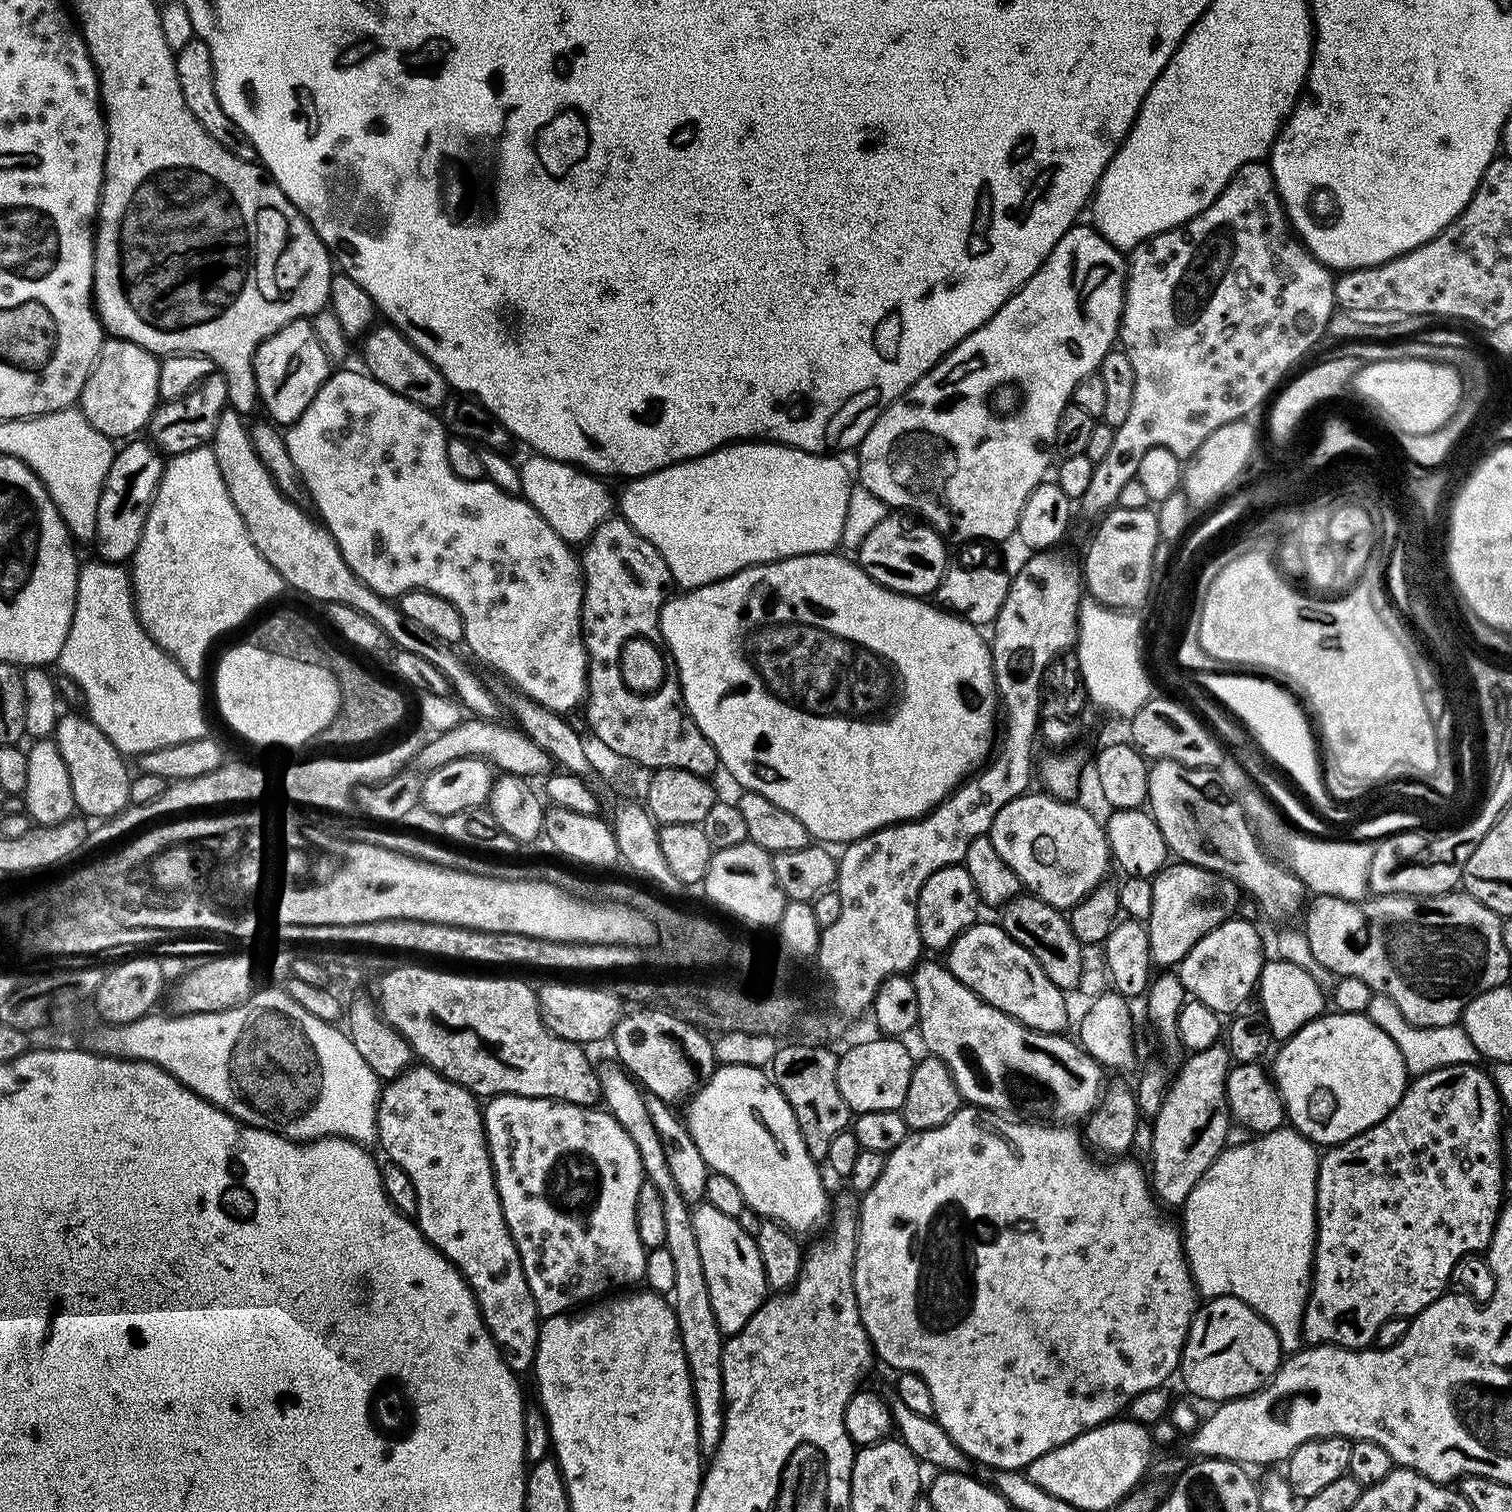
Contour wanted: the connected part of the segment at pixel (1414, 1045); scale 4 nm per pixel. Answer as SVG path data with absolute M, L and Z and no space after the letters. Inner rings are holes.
M1376 994L1373 995L1370 1006L1366 1015L1372 1020L1374 1026L1382 1030L1394 1042L1402 1052L1405 1059L1406 1070L1413 1077L1426 1074L1430 1070L1438 1070L1442 1066L1454 1066L1455 1064L1475 1064L1481 1063L1482 1057L1478 1049L1475 1048L1474 1042L1467 1036L1467 1032L1459 1023L1450 1026L1434 1026L1433 1028L1419 1028L1418 1025L1412 1024L1390 1002L1390 998Z

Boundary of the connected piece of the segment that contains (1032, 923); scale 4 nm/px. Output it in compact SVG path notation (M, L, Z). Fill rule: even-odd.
M1021 894L1014 900L1003 905L1004 920L1002 926L1014 942L1023 944L1030 949L1034 958L1042 966L1044 973L1061 990L1069 990L1080 980L1084 972L1084 952L1079 938L1068 925L1067 915L1059 908L1051 908L1046 902L1042 902L1035 895Z

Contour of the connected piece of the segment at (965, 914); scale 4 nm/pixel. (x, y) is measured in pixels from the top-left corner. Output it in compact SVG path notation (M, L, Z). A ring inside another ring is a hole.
M951 864L926 878L916 903L916 921L920 931L920 942L925 949L943 953L964 933L977 923L976 911L982 908L980 895L976 893L974 882L967 868Z

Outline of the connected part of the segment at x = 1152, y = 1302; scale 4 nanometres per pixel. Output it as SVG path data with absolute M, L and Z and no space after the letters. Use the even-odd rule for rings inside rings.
M961 1106L961 1108L960 1108L960 1109L959 1109L959 1110L958 1110L958 1111L956 1111L956 1112L955 1112L955 1113L954 1113L954 1115L952 1115L952 1116L951 1116L951 1118L949 1118L949 1120L948 1120L948 1121L946 1121L946 1123L944 1123L944 1124L943 1124L943 1125L942 1125L942 1126L938 1126L938 1127L937 1127L937 1128L926 1128L926 1129L923 1129L923 1131L920 1131L920 1130L916 1130L916 1131L913 1131L913 1132L912 1132L912 1133L911 1133L911 1134L909 1134L909 1135L907 1135L907 1136L906 1136L906 1138L905 1138L905 1140L904 1140L904 1141L903 1141L903 1142L902 1142L902 1143L901 1143L901 1144L900 1144L900 1145L898 1145L898 1146L897 1146L897 1148L894 1148L894 1149L893 1149L893 1151L892 1151L892 1152L889 1152L889 1153L887 1153L887 1156L886 1156L886 1159L885 1159L885 1160L888 1160L888 1161L886 1161L886 1162L885 1162L885 1164L884 1164L884 1169L882 1169L882 1170L881 1170L881 1172L880 1172L880 1173L878 1173L878 1174L877 1174L877 1176L876 1176L876 1181L874 1181L874 1182L873 1182L873 1184L872 1184L872 1185L870 1185L870 1186L869 1186L869 1188L868 1188L868 1193L866 1193L866 1194L865 1194L865 1196L864 1196L864 1198L863 1198L863 1196L862 1196L862 1199L861 1199L861 1200L860 1200L860 1201L859 1201L859 1219L858 1219L858 1231L857 1231L857 1234L856 1234L856 1263L855 1263L855 1264L853 1264L853 1265L852 1265L852 1281L853 1281L853 1282L854 1282L854 1294L855 1294L855 1295L856 1295L856 1301L857 1301L857 1302L858 1302L858 1310L859 1310L859 1311L860 1311L860 1317L861 1317L861 1318L862 1318L862 1326L863 1326L863 1327L864 1327L864 1329L865 1329L865 1330L866 1330L866 1334L867 1334L867 1335L868 1335L868 1340L869 1340L869 1341L870 1341L870 1343L871 1343L871 1344L872 1344L872 1350L873 1350L873 1353L875 1353L875 1355L876 1355L876 1356L877 1356L877 1357L879 1357L879 1359L880 1359L880 1356L881 1356L881 1358L882 1358L882 1359L884 1359L884 1360L885 1360L885 1362L886 1362L886 1363L888 1363L888 1364L889 1364L889 1366L890 1366L890 1367L892 1367L892 1368L897 1368L897 1370L896 1370L896 1372L897 1372L897 1373L900 1373L900 1374L901 1374L901 1373L912 1373L912 1374L914 1374L914 1375L918 1375L918 1376L920 1376L920 1377L921 1377L921 1379L923 1379L923 1380L924 1380L924 1382L925 1382L925 1384L926 1384L926 1386L927 1386L927 1387L928 1387L928 1391L929 1391L929 1392L930 1392L930 1398L931 1398L931 1399L932 1399L932 1402L933 1402L933 1410L934 1410L934 1419L935 1419L935 1421L936 1421L936 1422L937 1422L937 1423L939 1423L939 1424L940 1424L940 1426L941 1426L941 1428L942 1428L942 1430L944 1430L944 1431L945 1431L945 1432L946 1432L946 1434L948 1434L948 1435L949 1435L949 1438L951 1438L951 1439L952 1439L952 1440L953 1440L953 1442L954 1442L954 1443L955 1443L955 1444L956 1444L956 1445L957 1445L957 1447L959 1447L959 1448L960 1448L960 1449L961 1449L961 1451L963 1451L963 1452L964 1452L964 1453L965 1453L965 1455L967 1455L967 1456L968 1456L968 1459L969 1459L969 1460L970 1460L970 1461L972 1461L972 1462L975 1462L975 1463L976 1463L976 1464L977 1464L977 1462L978 1462L978 1463L980 1463L980 1464L989 1464L989 1466L988 1466L988 1468L989 1468L989 1469L992 1469L992 1470L993 1470L993 1469L1017 1469L1017 1470L1024 1470L1024 1469L1027 1469L1027 1467L1028 1467L1028 1465L1029 1465L1029 1464L1031 1464L1031 1463L1032 1463L1032 1462L1034 1462L1034 1460L1035 1460L1035 1459L1038 1459L1038 1458L1039 1458L1039 1456L1042 1456L1042 1455L1044 1455L1044 1454L1046 1454L1046 1453L1047 1453L1047 1452L1048 1452L1048 1451L1050 1451L1050 1450L1052 1450L1052 1449L1053 1449L1053 1448L1056 1448L1056 1447L1060 1447L1060 1446L1062 1446L1062 1445L1063 1445L1063 1444L1064 1444L1064 1443L1068 1443L1068 1442L1070 1442L1070 1441L1071 1441L1071 1440L1072 1440L1072 1439L1074 1439L1074 1438L1075 1438L1075 1437L1076 1437L1076 1436L1078 1436L1078 1435L1081 1435L1081 1434L1082 1434L1082 1433L1083 1433L1083 1432L1086 1432L1086 1431L1090 1431L1090 1430L1091 1430L1091 1429L1092 1429L1092 1428L1094 1428L1094 1427L1098 1427L1098 1426L1099 1426L1099 1425L1100 1425L1100 1424L1105 1424L1105 1423L1107 1423L1107 1422L1108 1422L1108 1421L1112 1421L1112 1420L1114 1420L1114 1419L1117 1419L1117 1417L1119 1417L1119 1416L1120 1416L1120 1415L1121 1415L1121 1413L1123 1413L1123 1412L1124 1412L1124 1411L1125 1411L1125 1409L1127 1409L1127 1407L1128 1407L1128 1401L1130 1401L1130 1400L1133 1400L1133 1398L1135 1398L1135 1397L1136 1397L1136 1396L1141 1396L1141 1394L1142 1394L1142 1393L1143 1393L1143 1392L1155 1392L1155 1391L1157 1391L1157 1389L1159 1389L1159 1388L1160 1388L1160 1387L1161 1387L1161 1386L1164 1386L1164 1385L1160 1385L1160 1384L1164 1384L1164 1383L1166 1383L1166 1382L1167 1382L1167 1380L1168 1380L1168 1379L1170 1379L1170 1378L1171 1378L1171 1376L1172 1376L1172 1371L1173 1371L1173 1372L1174 1372L1174 1373L1175 1373L1175 1372L1176 1372L1176 1371L1177 1371L1177 1369L1179 1369L1179 1367L1180 1367L1180 1357L1181 1357L1181 1356L1183 1356L1183 1355L1184 1355L1184 1343L1185 1343L1185 1342L1186 1342L1186 1338L1187 1338L1187 1337L1188 1337L1188 1331L1189 1331L1189 1330L1190 1330L1190 1326L1191 1326L1191 1325L1192 1325L1192 1320L1193 1320L1193 1318L1195 1318L1195 1316L1196 1316L1196 1310L1197 1310L1197 1307L1198 1307L1198 1293L1197 1293L1197 1291L1196 1291L1196 1284L1195 1284L1195 1283L1194 1283L1194 1281L1192 1281L1192 1272L1191 1272L1191 1270L1189 1270L1189 1268L1188 1268L1188 1258L1187 1258L1187 1256L1185 1256L1185 1254L1184 1254L1184 1242L1183 1242L1183 1239L1182 1239L1182 1232L1181 1232L1181 1229L1180 1229L1180 1228L1179 1228L1179 1227L1177 1227L1177 1225L1176 1225L1176 1228L1175 1228L1175 1226L1174 1226L1174 1225L1172 1225L1172 1224L1171 1224L1171 1222L1170 1222L1170 1221L1168 1221L1168 1220L1167 1220L1167 1218L1166 1218L1166 1217L1164 1217L1164 1216L1160 1216L1160 1211L1162 1211L1162 1208L1161 1208L1161 1205L1160 1205L1160 1204L1159 1204L1159 1203L1158 1203L1158 1201L1157 1201L1157 1199L1156 1199L1156 1197L1155 1197L1155 1195L1154 1195L1154 1193L1153 1193L1153 1191L1152 1191L1152 1186L1151 1186L1151 1183L1150 1183L1150 1176L1149 1176L1149 1173L1148 1173L1148 1172L1147 1172L1147 1171L1145 1171L1145 1169L1144 1169L1144 1172L1143 1172L1143 1170L1142 1170L1142 1169L1140 1169L1140 1168L1139 1168L1139 1166L1138 1166L1138 1165L1136 1165L1136 1164L1135 1164L1135 1162L1134 1162L1134 1161L1132 1161L1132 1160L1128 1160L1128 1159L1129 1159L1129 1158L1116 1158L1116 1159L1113 1159L1113 1160L1112 1160L1112 1161L1111 1161L1111 1162L1104 1162L1104 1163L1108 1163L1108 1164L1099 1164L1099 1162L1098 1162L1098 1161L1096 1161L1096 1160L1091 1160L1091 1158L1090 1158L1090 1157L1088 1157L1088 1152L1089 1152L1089 1149L1088 1149L1088 1148L1087 1148L1087 1147L1086 1147L1086 1140L1085 1140L1085 1137L1084 1137L1084 1136L1083 1136L1083 1135L1081 1135L1081 1133L1080 1133L1080 1132L1079 1132L1079 1131L1077 1131L1077 1133L1076 1133L1076 1132L1075 1132L1075 1130L1074 1130L1074 1129L1072 1129L1072 1128L1075 1128L1075 1127L1072 1127L1072 1126L1049 1126L1049 1125L1048 1125L1048 1124L1047 1124L1047 1123L1044 1123L1044 1122L1021 1122L1021 1121L1020 1121L1020 1120L1019 1120L1019 1119L1016 1119L1016 1118L1009 1118L1009 1117L1008 1117L1008 1116L1007 1116L1007 1115L1004 1115L1004 1114L1001 1114L1001 1113L999 1113L999 1112L990 1112L990 1111L988 1111L988 1109L987 1109L987 1108L977 1108L977 1107L975 1107L975 1106Z

